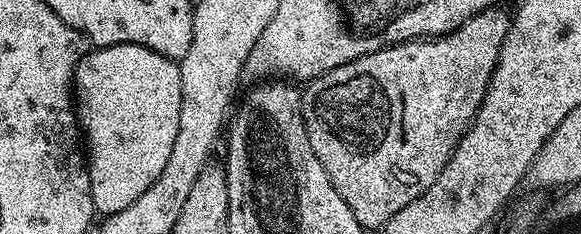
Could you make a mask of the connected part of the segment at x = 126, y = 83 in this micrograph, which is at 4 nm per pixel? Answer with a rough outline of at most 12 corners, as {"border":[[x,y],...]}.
{"border":[[83,52],[72,97],[95,214],[136,203],[180,127],[179,62]]}

